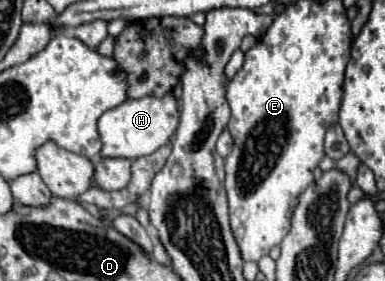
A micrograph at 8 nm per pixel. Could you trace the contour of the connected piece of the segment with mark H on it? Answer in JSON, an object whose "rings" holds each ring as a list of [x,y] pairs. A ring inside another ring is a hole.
{"rings":[[[173,92],[165,96],[145,96],[139,100],[127,100],[117,108],[107,110],[99,118],[99,134],[101,134],[101,156],[105,158],[141,158],[153,154],[157,148],[165,146],[179,124],[179,102]]]}

